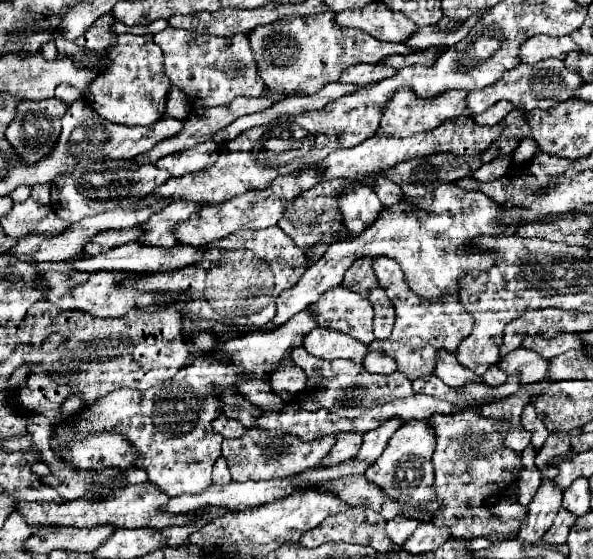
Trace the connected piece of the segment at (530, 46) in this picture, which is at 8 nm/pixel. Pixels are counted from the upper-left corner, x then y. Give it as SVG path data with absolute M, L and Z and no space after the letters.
M537 35L527 39L521 45L521 59L527 65L539 63L543 59L549 57L557 57L557 59L565 59L565 55L569 51L577 49L571 37L547 37L547 35Z

